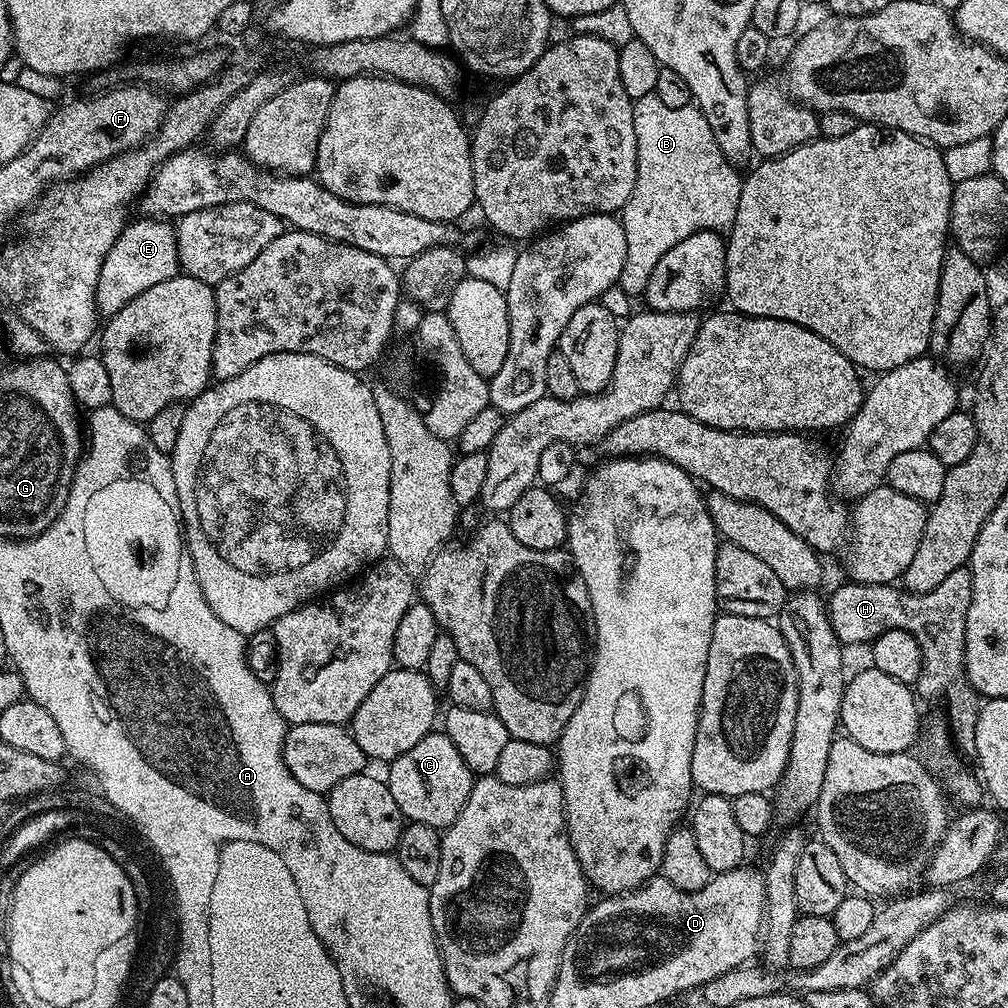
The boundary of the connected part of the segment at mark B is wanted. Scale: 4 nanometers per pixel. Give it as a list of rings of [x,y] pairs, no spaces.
[[[653,94],[634,101],[632,117],[634,118],[634,142],[636,143],[636,181],[634,182],[634,190],[630,194],[630,198],[625,202],[618,216],[620,225],[626,230],[626,262],[622,266],[618,288],[621,288],[628,296],[640,298],[643,297],[646,286],[650,282],[650,274],[654,274],[654,266],[658,266],[658,262],[662,259],[662,254],[666,254],[666,250],[672,249],[673,246],[678,246],[678,242],[682,242],[682,238],[690,238],[690,234],[698,234],[709,230],[731,229],[734,222],[734,214],[738,214],[738,198],[742,194],[742,176],[741,173],[736,173],[739,172],[737,165],[731,164],[726,158],[726,154],[722,154],[722,150],[718,148],[718,142],[714,142],[712,127],[706,122],[706,118],[701,114],[695,103],[675,108],[674,106],[666,106],[662,103],[662,98],[658,98]]]

